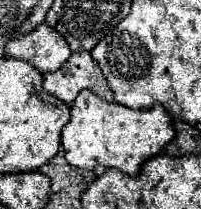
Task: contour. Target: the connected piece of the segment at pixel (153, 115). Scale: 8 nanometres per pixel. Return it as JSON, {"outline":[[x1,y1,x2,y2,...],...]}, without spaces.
{"outline":[[82,90,70,104,70,122,62,130,62,148,72,166,88,170,94,170,96,166,112,166,134,176,148,158,162,152,172,136,174,130,164,106,156,104,150,110,130,110,128,106,98,98,90,90]]}

